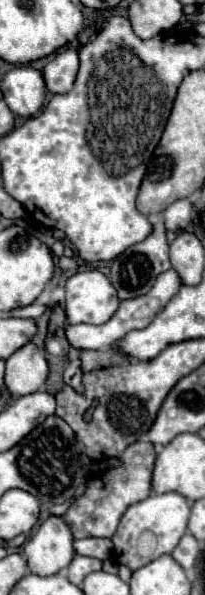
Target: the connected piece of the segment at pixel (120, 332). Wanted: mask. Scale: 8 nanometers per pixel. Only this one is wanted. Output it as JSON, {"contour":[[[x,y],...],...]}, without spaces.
{"contour":[[[169,269],[169,271],[165,271],[165,273],[161,273],[157,277],[157,281],[155,281],[155,285],[151,287],[149,293],[145,293],[145,295],[141,295],[137,299],[121,301],[119,309],[111,315],[109,321],[105,321],[101,325],[67,325],[67,339],[77,349],[107,349],[115,341],[123,339],[129,331],[147,327],[157,317],[157,313],[163,311],[165,303],[169,303],[169,299],[179,291],[179,287],[181,287],[179,275],[173,269]]]}

